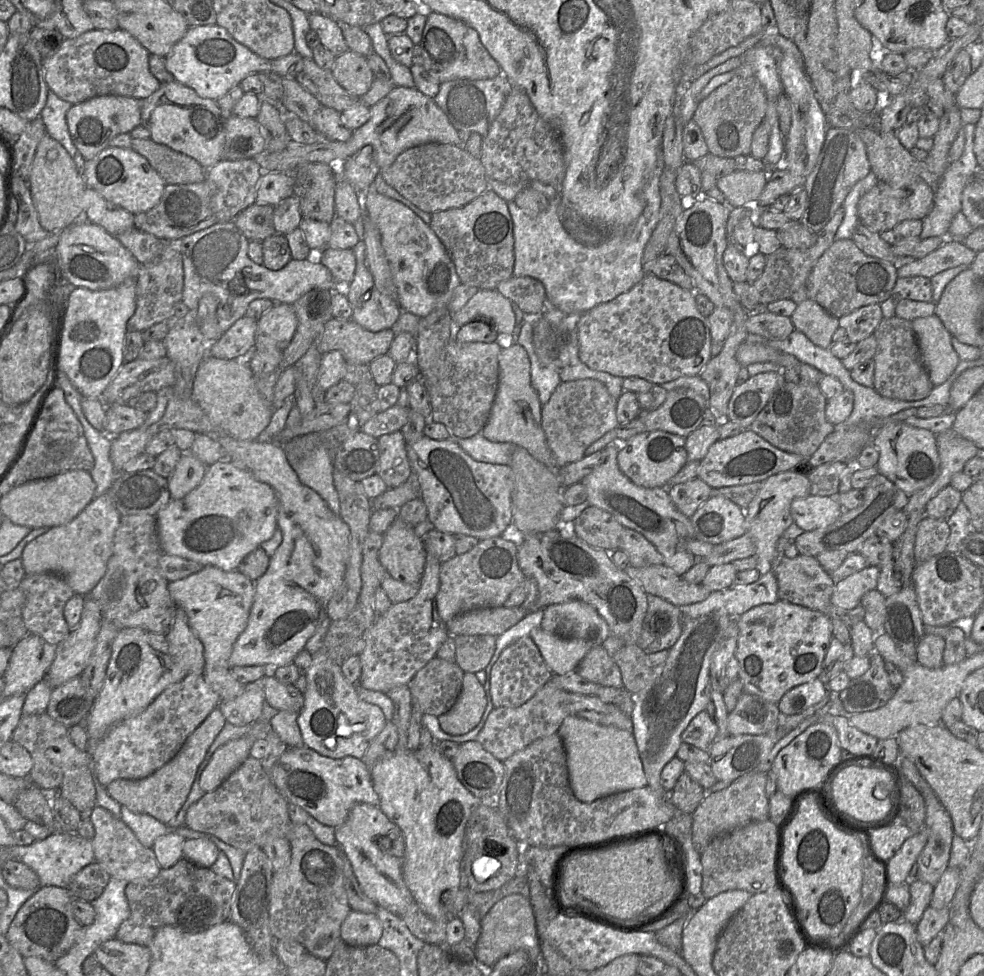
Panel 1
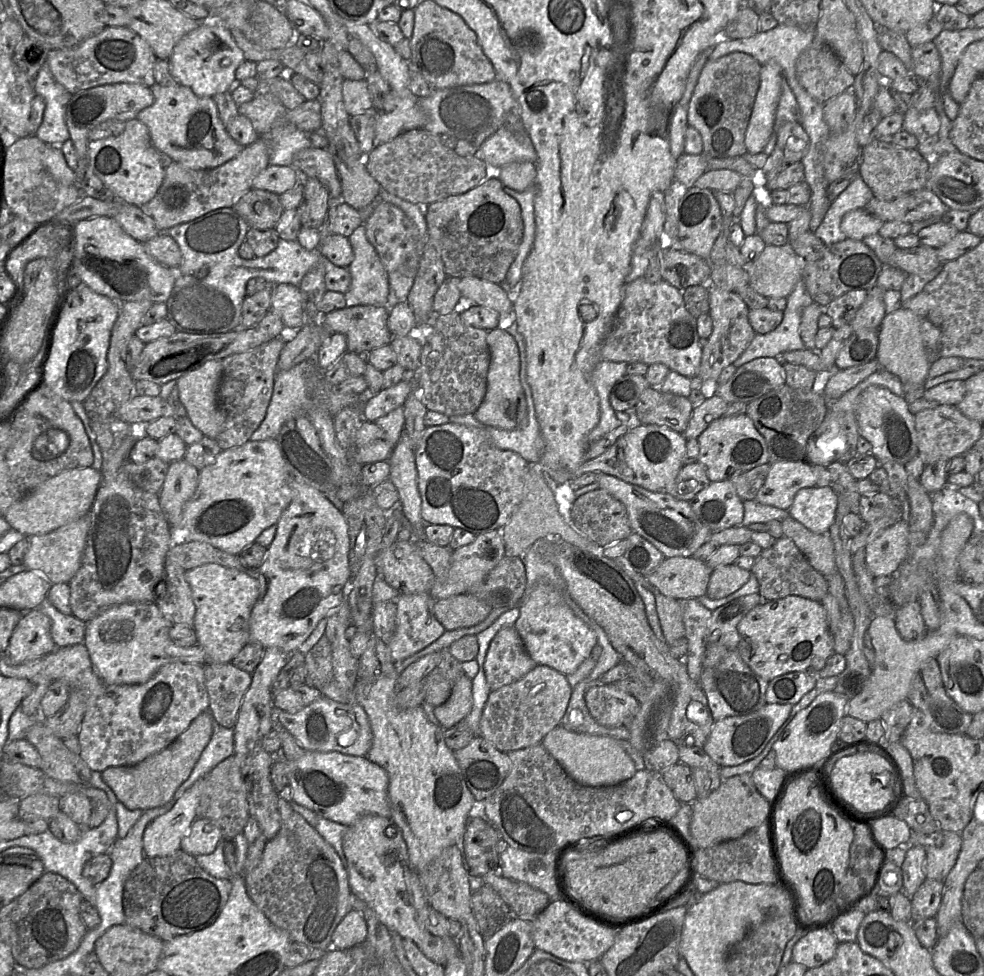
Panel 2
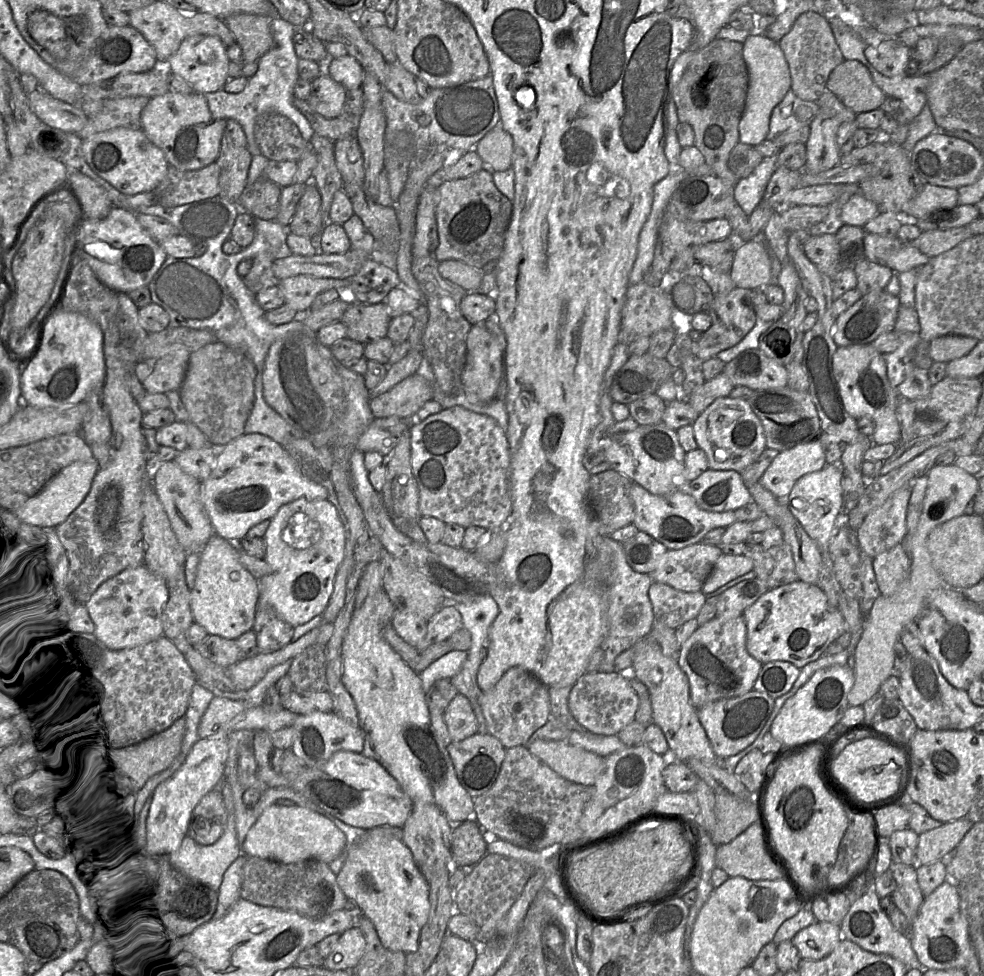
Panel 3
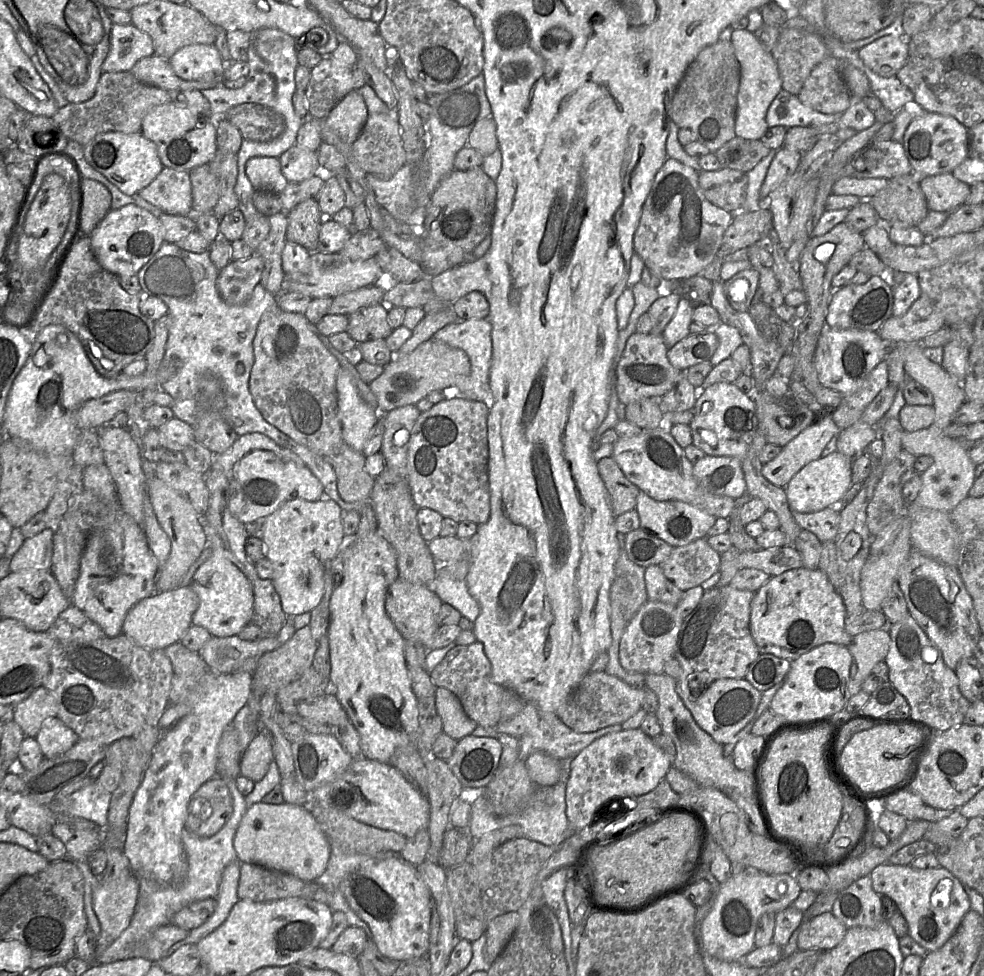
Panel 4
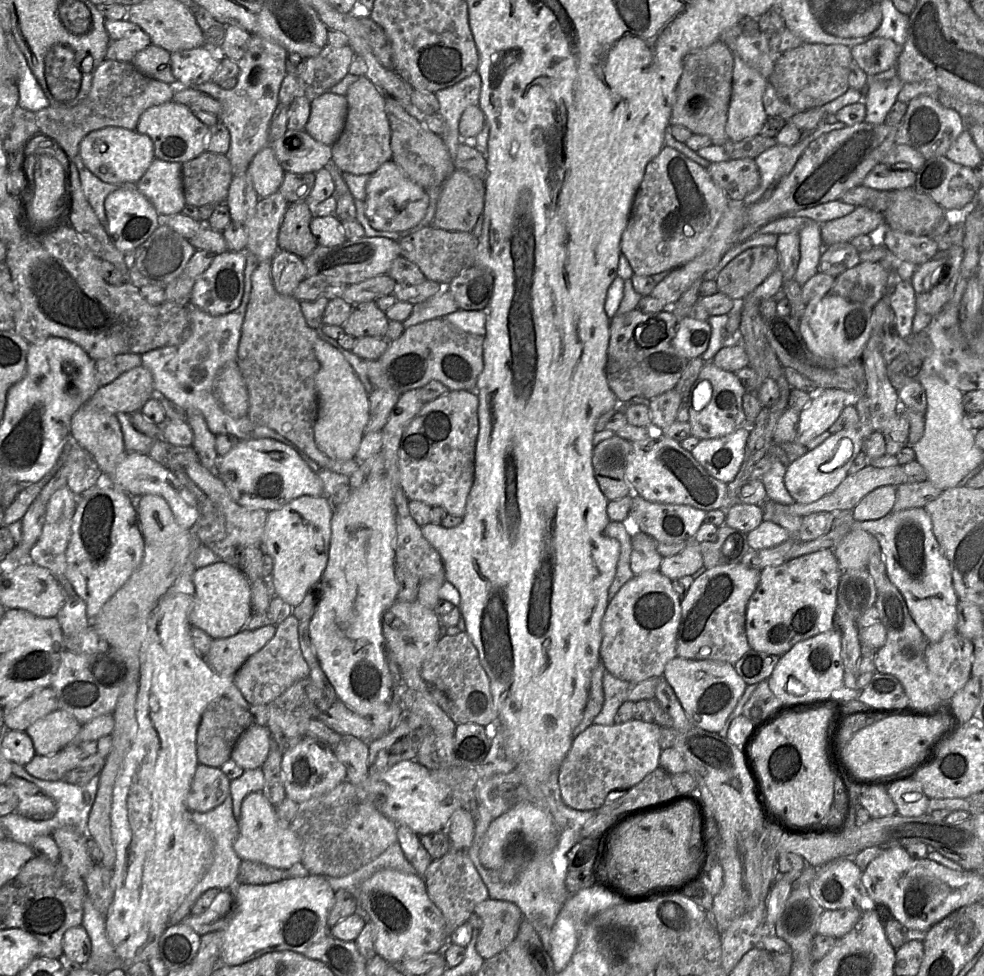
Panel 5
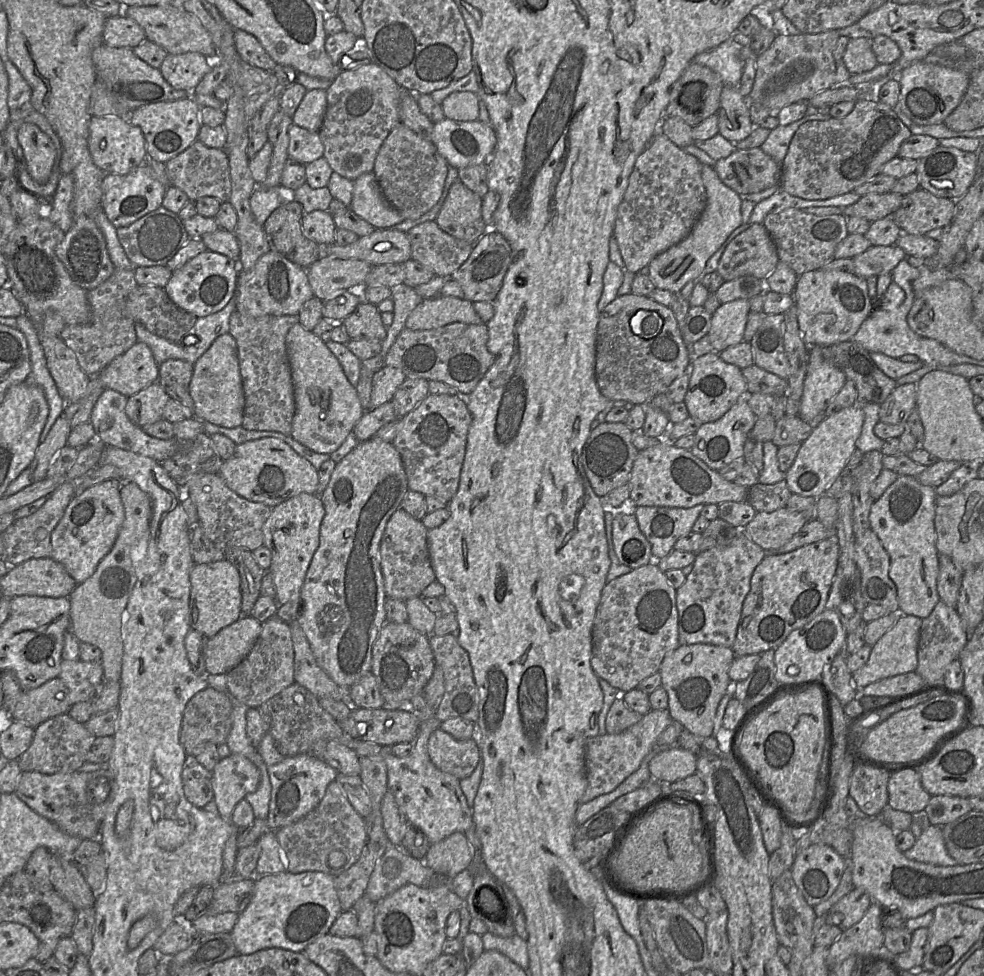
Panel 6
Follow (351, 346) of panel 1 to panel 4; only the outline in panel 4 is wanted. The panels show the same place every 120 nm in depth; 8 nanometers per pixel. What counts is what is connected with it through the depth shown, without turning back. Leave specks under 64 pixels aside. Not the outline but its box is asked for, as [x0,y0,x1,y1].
[347,302,393,343]

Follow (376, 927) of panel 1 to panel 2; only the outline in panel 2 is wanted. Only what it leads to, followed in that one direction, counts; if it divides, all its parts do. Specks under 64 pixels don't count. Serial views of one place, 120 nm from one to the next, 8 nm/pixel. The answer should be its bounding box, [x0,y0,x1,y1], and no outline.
[332,911,367,950]

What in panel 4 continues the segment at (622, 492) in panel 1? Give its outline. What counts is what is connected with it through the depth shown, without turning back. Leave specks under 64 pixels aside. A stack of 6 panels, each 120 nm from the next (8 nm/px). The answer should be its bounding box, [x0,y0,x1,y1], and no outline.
[635,491,716,547]

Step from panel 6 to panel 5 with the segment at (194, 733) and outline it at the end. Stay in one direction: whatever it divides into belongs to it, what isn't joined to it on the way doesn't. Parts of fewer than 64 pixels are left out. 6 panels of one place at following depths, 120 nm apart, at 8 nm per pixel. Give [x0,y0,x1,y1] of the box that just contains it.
[197,695,252,768]

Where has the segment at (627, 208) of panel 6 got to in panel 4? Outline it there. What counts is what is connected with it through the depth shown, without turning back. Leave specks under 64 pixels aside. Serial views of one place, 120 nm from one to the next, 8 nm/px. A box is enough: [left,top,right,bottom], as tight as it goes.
[634,157,734,280]

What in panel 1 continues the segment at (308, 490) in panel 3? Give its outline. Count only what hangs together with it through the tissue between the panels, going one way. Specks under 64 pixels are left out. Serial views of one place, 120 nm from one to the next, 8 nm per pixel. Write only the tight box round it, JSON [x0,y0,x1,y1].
[157,459,278,571]

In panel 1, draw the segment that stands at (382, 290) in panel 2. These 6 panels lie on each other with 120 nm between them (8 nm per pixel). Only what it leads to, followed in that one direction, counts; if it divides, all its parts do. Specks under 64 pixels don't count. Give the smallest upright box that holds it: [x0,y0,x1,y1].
[347,240,402,332]

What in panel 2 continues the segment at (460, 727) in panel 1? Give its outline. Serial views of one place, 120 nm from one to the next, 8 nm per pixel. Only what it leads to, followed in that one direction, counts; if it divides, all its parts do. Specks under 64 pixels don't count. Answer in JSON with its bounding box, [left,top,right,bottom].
[433,675,472,729]

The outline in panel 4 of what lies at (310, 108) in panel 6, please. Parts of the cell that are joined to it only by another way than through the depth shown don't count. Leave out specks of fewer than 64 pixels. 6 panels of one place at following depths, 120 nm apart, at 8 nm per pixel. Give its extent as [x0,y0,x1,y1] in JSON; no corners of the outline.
[325,91,368,143]

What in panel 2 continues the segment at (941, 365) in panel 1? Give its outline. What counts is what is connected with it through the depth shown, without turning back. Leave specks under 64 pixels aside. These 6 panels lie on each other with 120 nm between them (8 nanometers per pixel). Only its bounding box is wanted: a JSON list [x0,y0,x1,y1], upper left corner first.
[877,307,941,393]

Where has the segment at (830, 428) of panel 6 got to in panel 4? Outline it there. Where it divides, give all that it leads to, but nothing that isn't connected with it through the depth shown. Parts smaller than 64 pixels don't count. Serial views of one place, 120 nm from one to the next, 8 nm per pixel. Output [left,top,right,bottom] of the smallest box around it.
[784,451,852,513]

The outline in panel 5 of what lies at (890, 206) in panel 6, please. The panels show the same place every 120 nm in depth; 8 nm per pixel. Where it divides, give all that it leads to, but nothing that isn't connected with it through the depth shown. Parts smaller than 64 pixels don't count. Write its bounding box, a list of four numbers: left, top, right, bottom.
[821,205,883,247]

